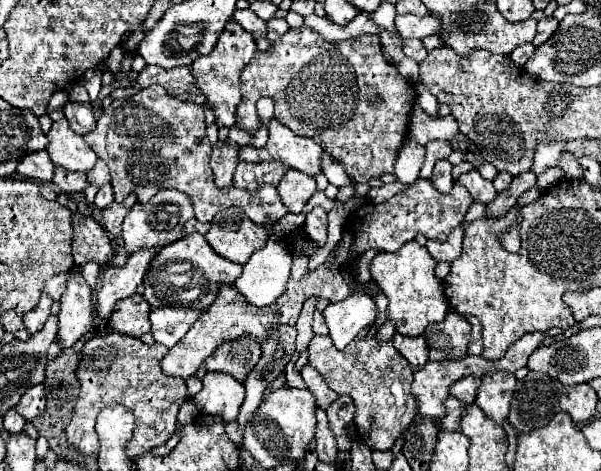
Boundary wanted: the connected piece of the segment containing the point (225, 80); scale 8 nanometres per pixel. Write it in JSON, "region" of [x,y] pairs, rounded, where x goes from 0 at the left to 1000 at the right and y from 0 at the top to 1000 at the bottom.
{"region":[[[379,45],[376,66],[369,66],[353,113],[346,113],[336,125],[326,125],[319,134],[319,159],[326,168],[326,180],[339,197],[346,223],[353,227],[356,248],[359,248],[356,261],[363,270],[386,270],[389,265],[389,227],[396,223],[396,210],[399,210],[396,151],[403,151],[403,142],[423,121],[426,108],[429,104],[426,104],[423,79],[413,66],[406,66],[399,53],[393,53],[389,45]]]}

